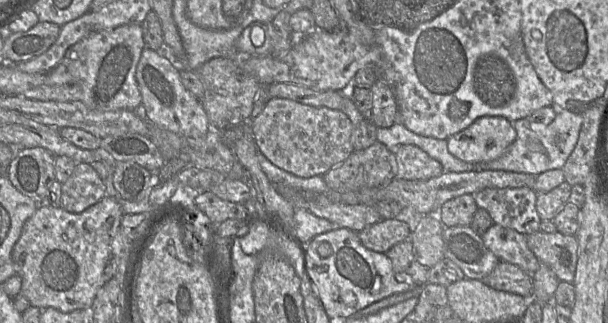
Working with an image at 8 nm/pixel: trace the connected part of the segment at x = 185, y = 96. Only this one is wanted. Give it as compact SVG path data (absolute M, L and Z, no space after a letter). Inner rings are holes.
M148 47L143 49L136 79L149 121L185 138L203 138L206 135L209 121L201 100L183 86L179 70L161 52Z

